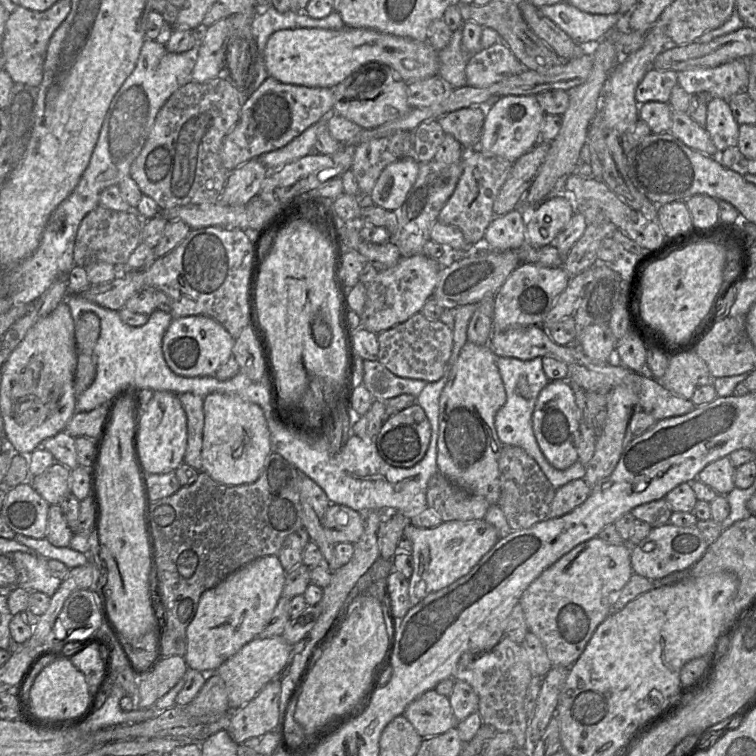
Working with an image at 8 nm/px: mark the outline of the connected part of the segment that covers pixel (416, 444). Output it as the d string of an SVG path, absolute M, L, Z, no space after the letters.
M411 405L390 416L376 437L382 459L391 466L410 468L425 455L431 439L431 426L421 406Z

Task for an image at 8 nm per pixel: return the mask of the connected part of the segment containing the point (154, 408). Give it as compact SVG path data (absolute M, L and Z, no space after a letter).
M155 391L141 414L138 451L147 474L167 474L184 463L187 448L187 416L177 396L170 391Z

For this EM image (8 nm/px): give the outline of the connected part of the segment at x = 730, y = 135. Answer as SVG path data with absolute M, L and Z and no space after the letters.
M714 98L707 104L707 130L718 152L738 146L739 124L735 121L728 102Z

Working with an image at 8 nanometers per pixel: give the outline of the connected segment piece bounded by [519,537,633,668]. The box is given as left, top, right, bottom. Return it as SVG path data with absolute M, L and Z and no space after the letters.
M598 537L575 546L545 569L523 592L521 605L529 632L542 642L553 667L570 668L584 651L598 625L609 615L609 608L633 574L630 554L633 546L625 541L614 545Z

